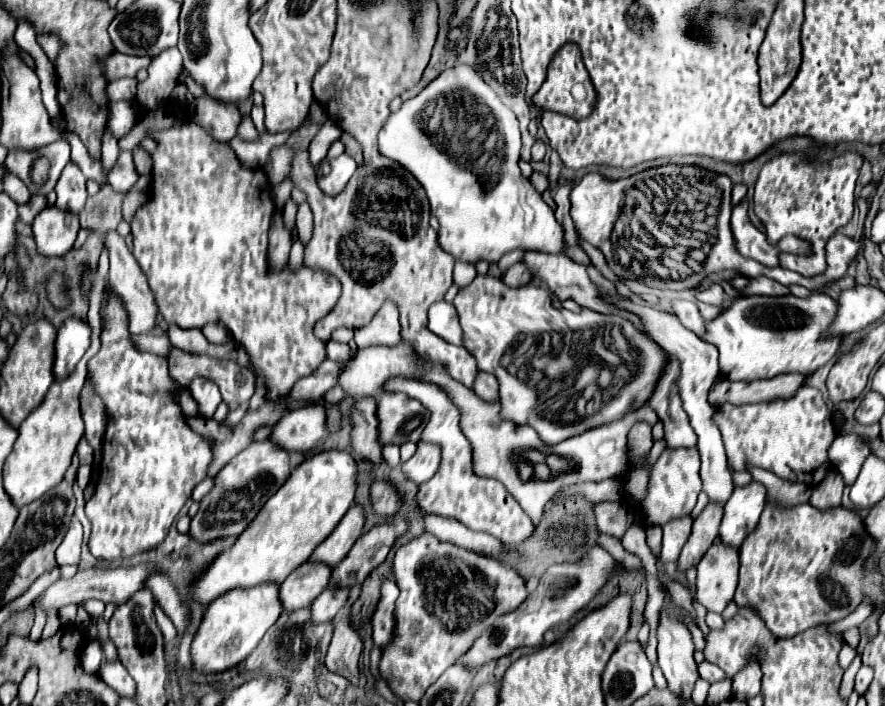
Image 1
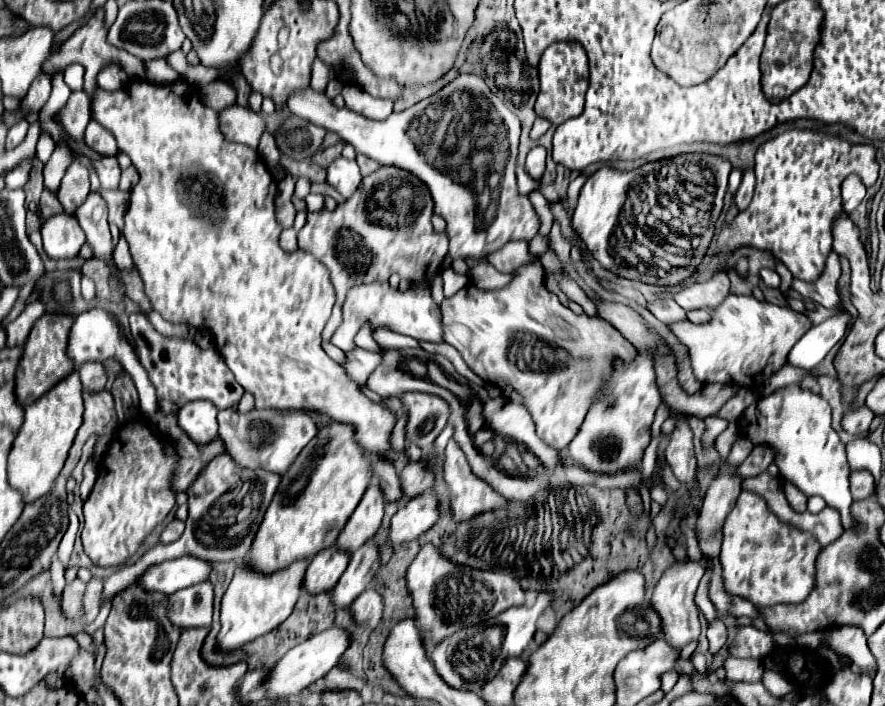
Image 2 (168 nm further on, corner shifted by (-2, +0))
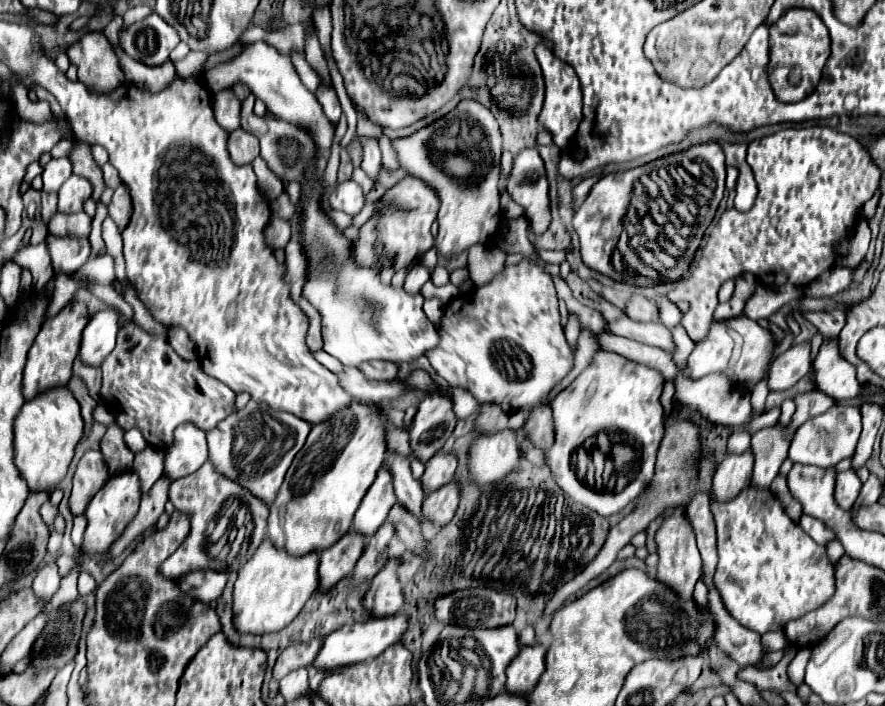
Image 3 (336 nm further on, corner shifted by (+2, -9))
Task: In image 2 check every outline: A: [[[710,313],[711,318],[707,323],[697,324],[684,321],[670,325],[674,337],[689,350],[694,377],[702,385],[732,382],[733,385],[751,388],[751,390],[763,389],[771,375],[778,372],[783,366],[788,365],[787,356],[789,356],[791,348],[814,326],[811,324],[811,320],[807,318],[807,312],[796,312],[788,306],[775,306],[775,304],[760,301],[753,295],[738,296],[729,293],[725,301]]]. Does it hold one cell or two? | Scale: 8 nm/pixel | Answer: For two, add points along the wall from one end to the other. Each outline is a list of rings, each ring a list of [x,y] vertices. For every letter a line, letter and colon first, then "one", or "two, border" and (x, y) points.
A: one

